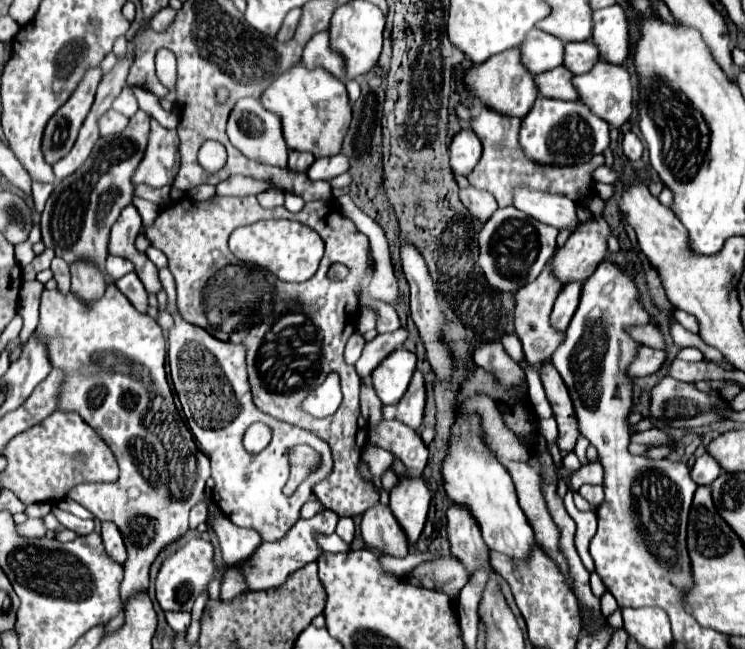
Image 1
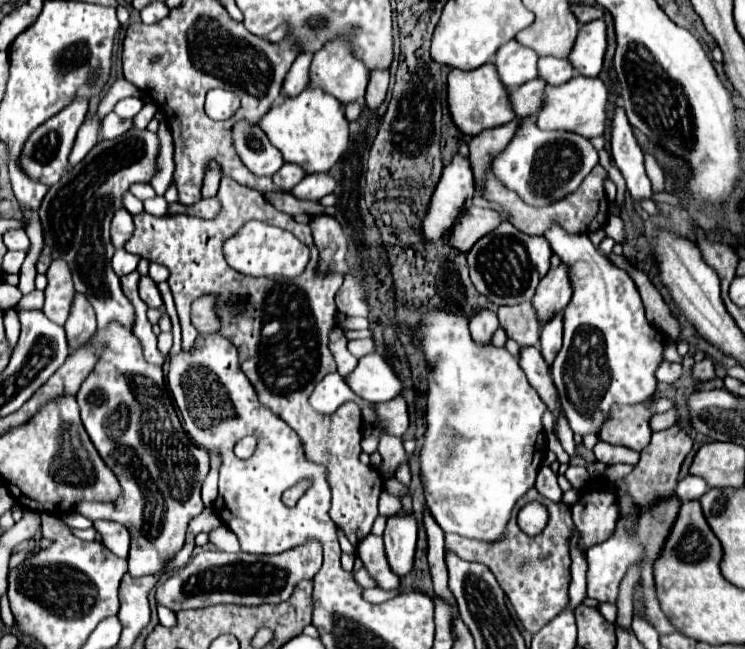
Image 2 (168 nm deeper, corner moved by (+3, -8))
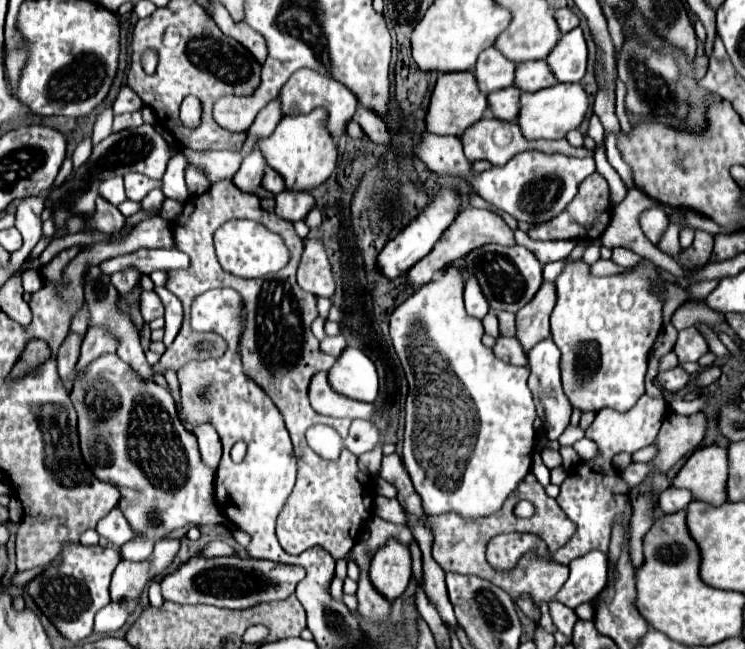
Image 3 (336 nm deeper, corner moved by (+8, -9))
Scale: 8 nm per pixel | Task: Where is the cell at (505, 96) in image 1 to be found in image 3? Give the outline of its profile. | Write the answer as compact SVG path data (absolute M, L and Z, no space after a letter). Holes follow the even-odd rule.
M447 72L437 78L427 112L427 130L441 136L461 136L469 126L479 122L489 108L487 96L477 88L473 72Z

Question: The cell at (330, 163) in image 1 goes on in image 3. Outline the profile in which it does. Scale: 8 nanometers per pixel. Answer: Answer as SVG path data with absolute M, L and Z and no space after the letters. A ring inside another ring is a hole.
M293 190L277 194L275 202L277 202L277 214L291 222L303 220L315 206L315 198L311 192L293 192Z

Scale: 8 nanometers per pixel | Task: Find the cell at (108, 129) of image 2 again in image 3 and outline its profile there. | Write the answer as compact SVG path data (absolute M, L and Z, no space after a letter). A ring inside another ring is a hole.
M139 112L121 114L121 116L115 116L115 120L113 120L113 132L121 132L121 130L127 130L127 128L133 128L133 126L141 126L141 124L143 124L143 120L141 120Z

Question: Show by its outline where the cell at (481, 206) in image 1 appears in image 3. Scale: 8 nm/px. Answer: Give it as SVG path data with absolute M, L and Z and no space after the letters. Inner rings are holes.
M465 208L463 212L459 212L459 216L455 218L455 222L443 232L443 236L439 238L439 242L435 244L435 248L423 258L419 260L409 272L407 276L413 280L415 286L423 286L427 284L429 280L433 280L433 274L441 272L443 268L451 266L455 260L467 256L471 250L483 246L483 244L503 244L503 246L513 246L515 240L513 240L513 232L511 228L503 222L501 216L489 212L489 210L479 210L479 208Z

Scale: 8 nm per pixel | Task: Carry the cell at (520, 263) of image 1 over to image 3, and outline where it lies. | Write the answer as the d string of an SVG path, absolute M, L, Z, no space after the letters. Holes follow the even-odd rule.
M485 244L481 248L475 248L465 256L469 272L477 278L489 306L493 310L509 310L517 312L521 310L539 290L543 282L543 264L537 260L537 256L527 250L525 246L501 246L501 244Z

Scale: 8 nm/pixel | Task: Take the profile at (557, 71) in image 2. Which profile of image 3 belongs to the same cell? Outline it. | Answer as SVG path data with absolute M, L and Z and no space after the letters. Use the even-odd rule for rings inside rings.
M533 60L533 62L521 62L515 70L515 86L523 92L537 92L541 88L549 88L557 84L557 78L553 76L549 64L545 60Z

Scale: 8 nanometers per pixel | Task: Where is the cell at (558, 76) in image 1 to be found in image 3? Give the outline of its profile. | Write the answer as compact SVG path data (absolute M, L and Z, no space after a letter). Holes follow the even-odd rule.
M509 86L509 88L489 94L487 100L489 100L491 114L499 120L509 120L509 122L517 120L519 110L521 110L519 96L521 96L521 90L517 86Z

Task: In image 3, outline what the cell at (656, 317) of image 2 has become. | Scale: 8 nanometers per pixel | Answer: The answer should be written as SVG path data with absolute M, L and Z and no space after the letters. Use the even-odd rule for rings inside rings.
M705 300L699 302L685 302L675 314L673 314L673 326L677 330L685 330L685 328L693 328L697 324L719 324L723 320L723 314L717 314L715 310L711 310Z

